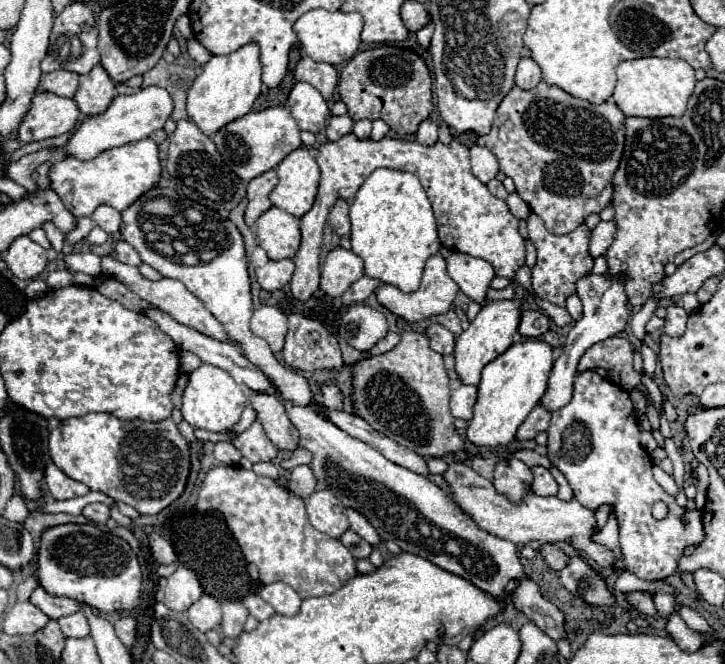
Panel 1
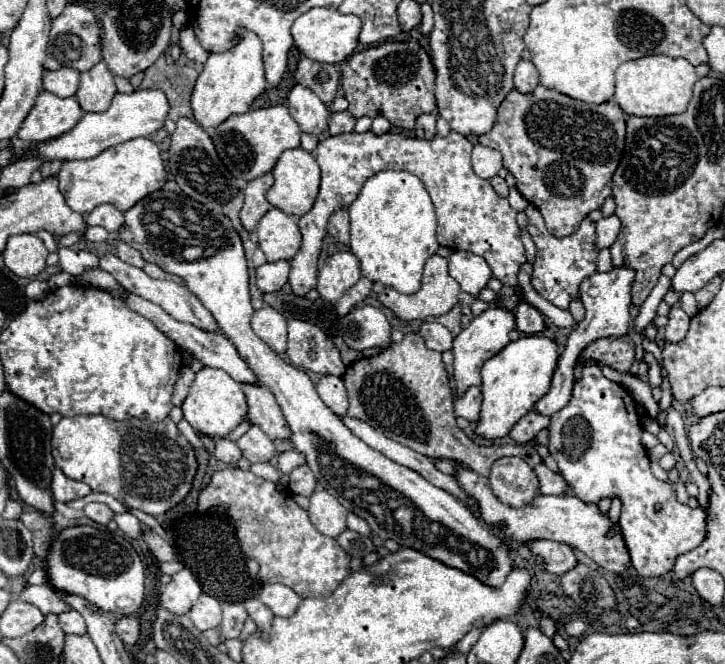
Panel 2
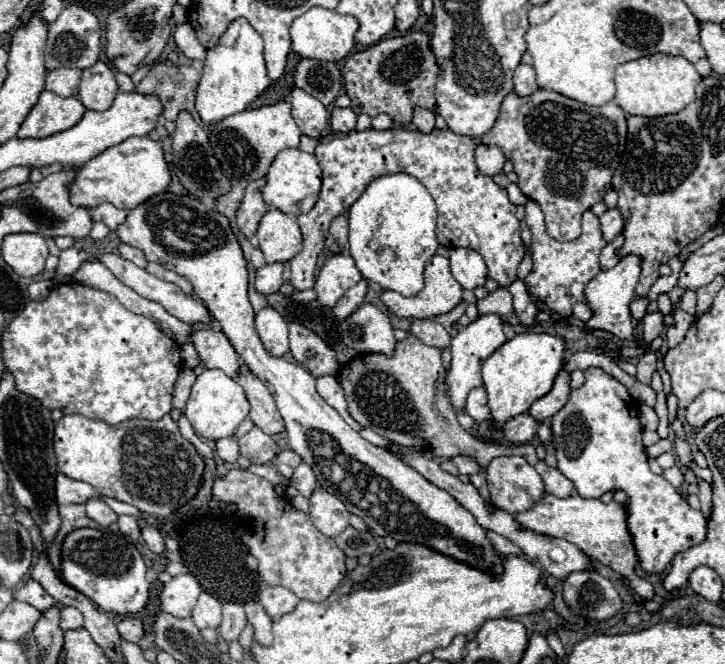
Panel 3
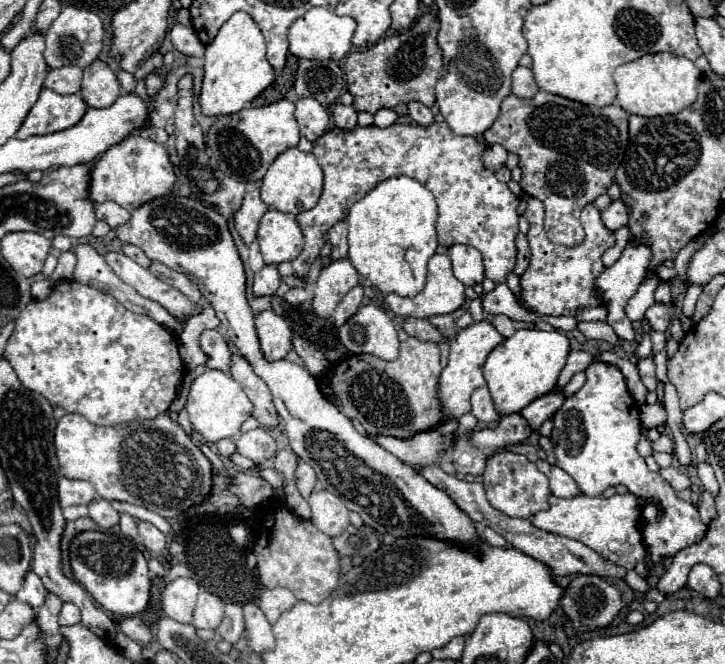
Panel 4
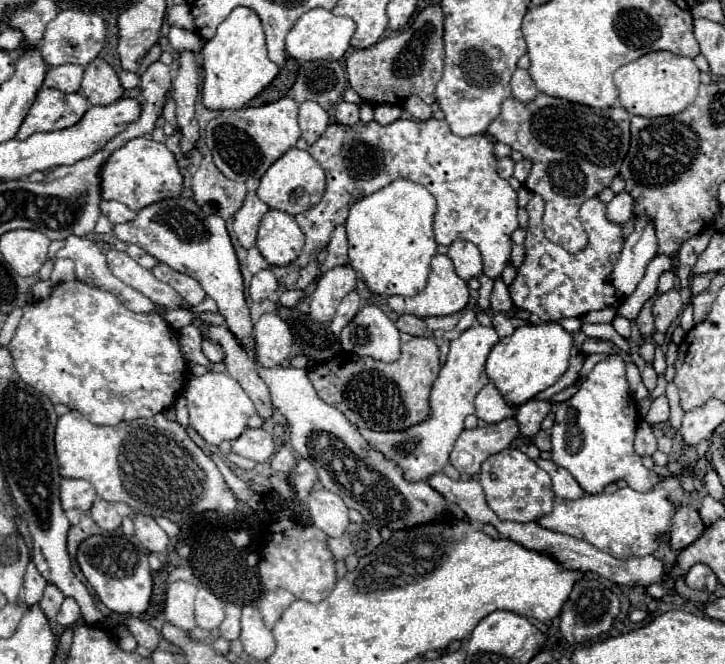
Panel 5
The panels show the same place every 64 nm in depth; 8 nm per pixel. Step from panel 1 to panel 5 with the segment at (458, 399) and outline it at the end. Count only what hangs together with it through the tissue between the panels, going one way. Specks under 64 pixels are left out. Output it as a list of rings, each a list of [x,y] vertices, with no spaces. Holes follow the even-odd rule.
[[[492,384],[484,386],[476,394],[474,406],[476,406],[476,412],[474,412],[476,418],[480,418],[480,420],[484,420],[488,424],[496,424],[496,422],[516,414],[516,408],[510,408]]]

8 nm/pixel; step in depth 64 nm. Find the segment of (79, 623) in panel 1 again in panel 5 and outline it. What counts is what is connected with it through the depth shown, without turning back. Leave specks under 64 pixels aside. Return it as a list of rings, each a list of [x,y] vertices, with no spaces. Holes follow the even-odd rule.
[[[66,598],[64,604],[62,604],[62,608],[60,608],[60,612],[58,612],[56,622],[58,622],[62,628],[68,628],[68,626],[72,626],[78,618],[80,618],[80,608],[78,608],[78,604],[76,604],[72,598]]]

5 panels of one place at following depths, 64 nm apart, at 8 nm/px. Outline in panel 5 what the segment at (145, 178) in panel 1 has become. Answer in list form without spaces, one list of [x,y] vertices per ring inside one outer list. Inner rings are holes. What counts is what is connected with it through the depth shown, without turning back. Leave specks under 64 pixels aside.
[[[146,136],[126,142],[122,148],[114,150],[100,170],[100,192],[104,200],[120,200],[134,212],[154,204],[162,198],[172,198],[182,192],[182,174],[178,172],[174,154],[160,142]]]

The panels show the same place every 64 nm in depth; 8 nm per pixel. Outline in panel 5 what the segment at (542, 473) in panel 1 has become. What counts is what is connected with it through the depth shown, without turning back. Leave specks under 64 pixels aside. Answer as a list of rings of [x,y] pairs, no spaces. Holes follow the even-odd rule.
[[[536,460],[536,464],[540,468],[544,468],[550,478],[552,478],[552,490],[558,498],[566,498],[566,500],[576,500],[580,496],[584,496],[586,492],[580,488],[580,484],[572,478],[572,474],[560,466],[556,466],[552,460]]]

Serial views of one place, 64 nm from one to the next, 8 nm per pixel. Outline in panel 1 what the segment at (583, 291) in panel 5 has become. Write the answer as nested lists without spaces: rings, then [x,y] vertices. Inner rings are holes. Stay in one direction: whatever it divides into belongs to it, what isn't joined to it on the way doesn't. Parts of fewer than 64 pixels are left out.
[[[530,214],[528,232],[530,232],[530,240],[534,242],[534,248],[538,252],[538,262],[532,268],[532,290],[534,290],[534,294],[538,298],[548,300],[548,302],[552,302],[556,306],[564,306],[566,296],[576,292],[576,282],[580,278],[584,278],[594,266],[594,260],[588,254],[590,230],[582,224],[580,228],[572,230],[570,234],[554,236],[552,232],[546,230],[544,222],[536,214]]]

